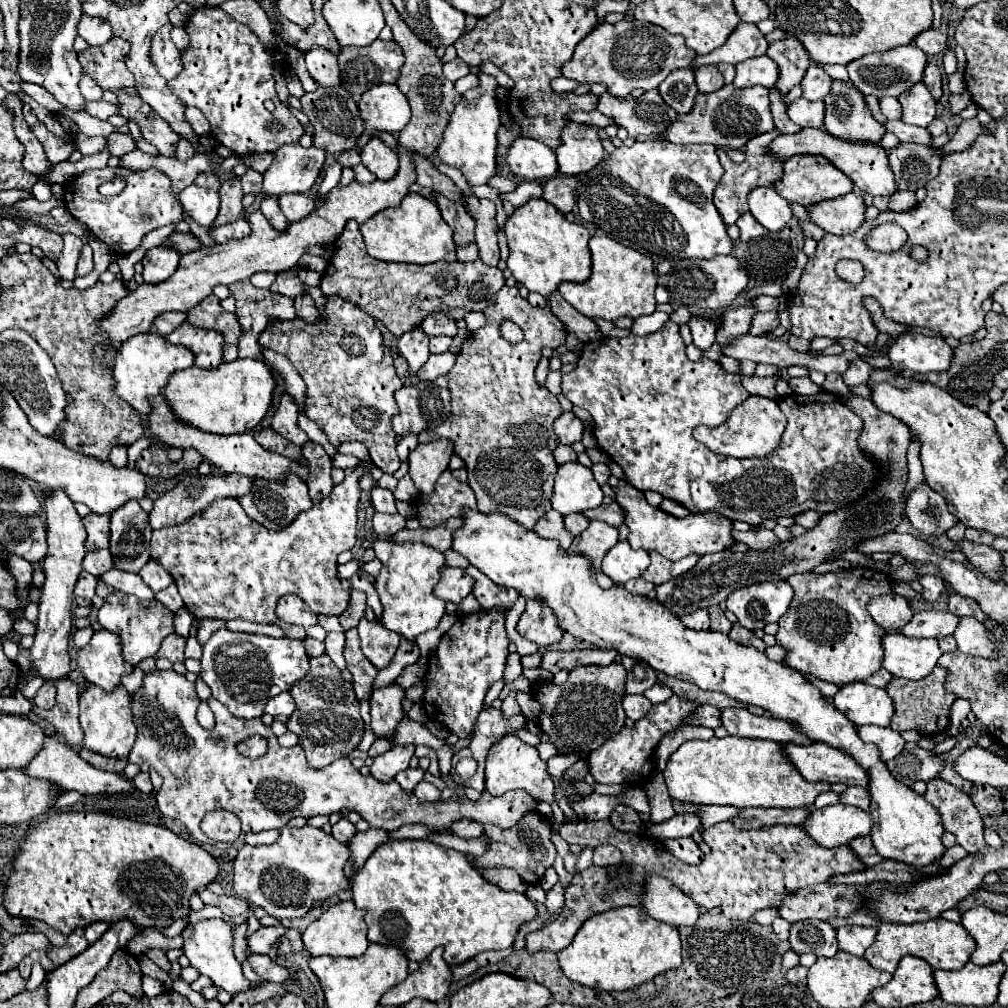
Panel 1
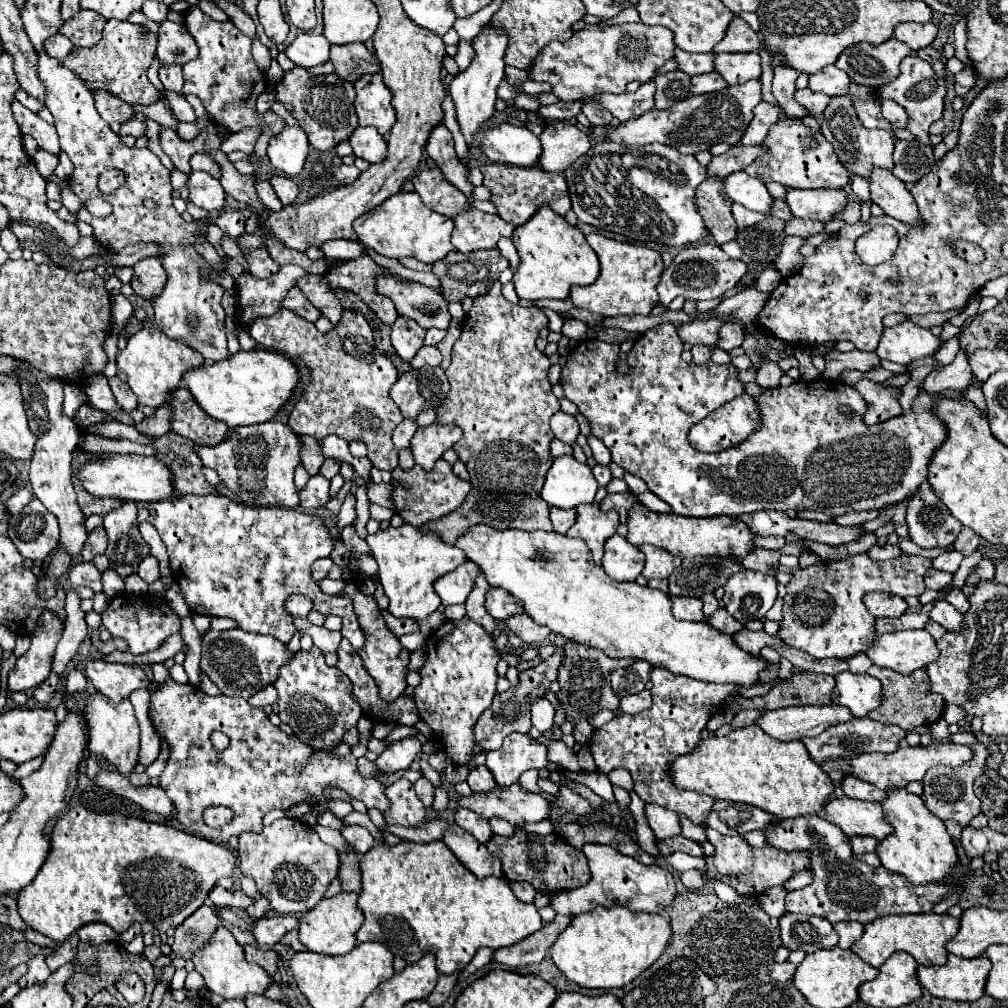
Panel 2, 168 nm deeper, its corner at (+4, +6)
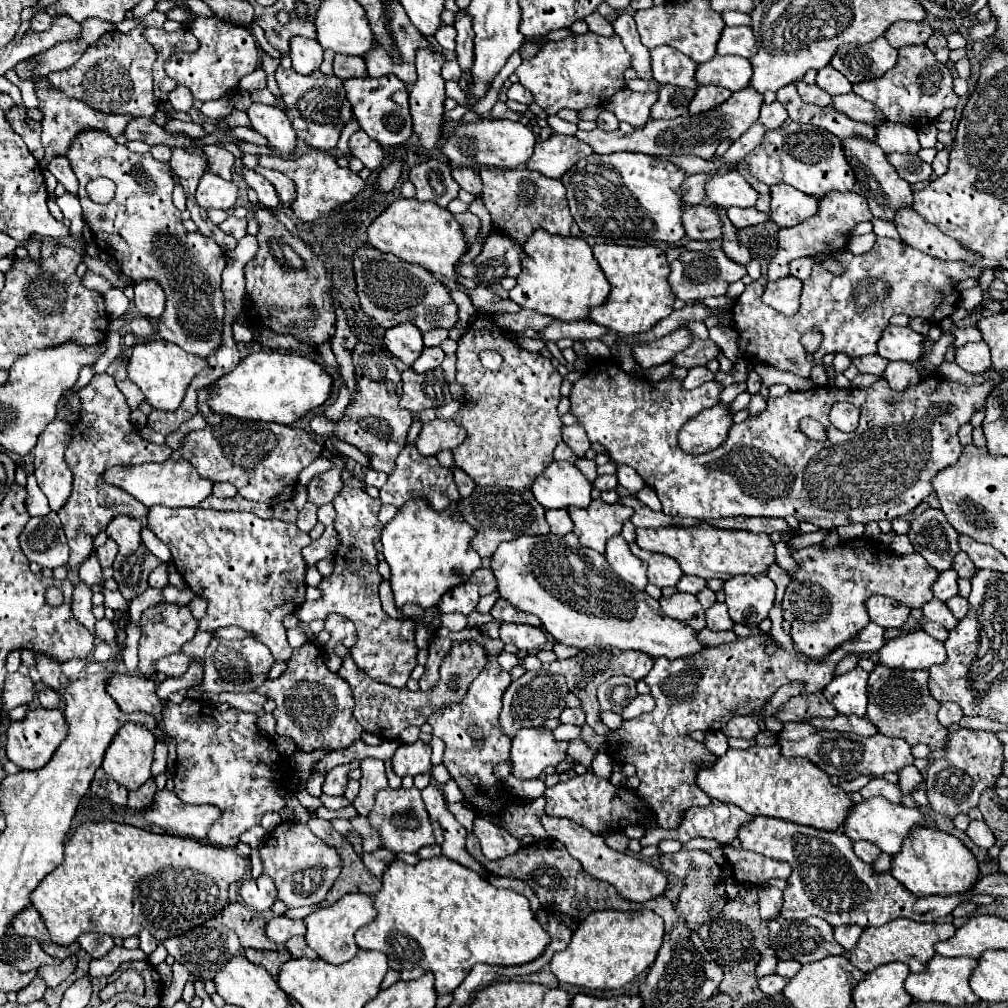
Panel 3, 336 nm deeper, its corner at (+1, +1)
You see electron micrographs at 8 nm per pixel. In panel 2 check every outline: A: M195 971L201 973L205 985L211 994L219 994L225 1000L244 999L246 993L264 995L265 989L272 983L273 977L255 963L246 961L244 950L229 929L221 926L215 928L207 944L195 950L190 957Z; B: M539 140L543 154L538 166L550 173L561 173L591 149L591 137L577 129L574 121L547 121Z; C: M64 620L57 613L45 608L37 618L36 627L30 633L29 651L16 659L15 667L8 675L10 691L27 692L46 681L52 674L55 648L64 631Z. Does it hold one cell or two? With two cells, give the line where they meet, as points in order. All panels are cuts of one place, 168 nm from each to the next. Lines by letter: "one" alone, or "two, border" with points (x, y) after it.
A: one
B: one
C: one

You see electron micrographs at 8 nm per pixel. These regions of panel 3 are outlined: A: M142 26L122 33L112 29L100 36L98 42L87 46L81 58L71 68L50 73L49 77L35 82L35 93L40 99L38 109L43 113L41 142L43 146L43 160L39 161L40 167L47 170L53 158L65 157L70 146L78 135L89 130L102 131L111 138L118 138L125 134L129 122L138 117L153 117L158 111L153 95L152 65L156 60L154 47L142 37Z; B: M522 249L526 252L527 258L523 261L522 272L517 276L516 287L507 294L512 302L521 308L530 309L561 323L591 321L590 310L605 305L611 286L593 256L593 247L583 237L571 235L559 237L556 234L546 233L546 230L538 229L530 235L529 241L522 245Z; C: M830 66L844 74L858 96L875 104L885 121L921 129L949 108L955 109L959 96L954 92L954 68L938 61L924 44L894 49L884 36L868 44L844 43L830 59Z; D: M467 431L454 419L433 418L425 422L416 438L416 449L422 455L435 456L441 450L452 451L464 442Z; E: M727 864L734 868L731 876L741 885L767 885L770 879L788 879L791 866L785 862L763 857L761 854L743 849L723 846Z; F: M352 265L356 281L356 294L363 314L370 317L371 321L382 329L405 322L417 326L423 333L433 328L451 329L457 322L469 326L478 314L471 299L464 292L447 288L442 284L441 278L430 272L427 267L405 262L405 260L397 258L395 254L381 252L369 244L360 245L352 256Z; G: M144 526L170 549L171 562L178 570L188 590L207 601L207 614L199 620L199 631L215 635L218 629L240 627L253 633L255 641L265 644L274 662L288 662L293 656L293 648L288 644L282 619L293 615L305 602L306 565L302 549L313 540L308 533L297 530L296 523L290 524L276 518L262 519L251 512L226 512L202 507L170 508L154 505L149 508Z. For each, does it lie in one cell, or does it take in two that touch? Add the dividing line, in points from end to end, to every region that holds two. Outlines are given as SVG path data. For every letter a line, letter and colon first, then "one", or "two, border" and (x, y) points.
A: two, border (49, 77), (51, 85), (68, 97), (81, 100), (105, 113), (131, 114), (135, 116)
B: one
C: two, border (897, 49), (897, 59), (882, 75), (857, 81), (853, 84)
D: one
E: one
F: two, border (449, 289), (449, 295), (457, 306), (457, 318), (459, 321)
G: one

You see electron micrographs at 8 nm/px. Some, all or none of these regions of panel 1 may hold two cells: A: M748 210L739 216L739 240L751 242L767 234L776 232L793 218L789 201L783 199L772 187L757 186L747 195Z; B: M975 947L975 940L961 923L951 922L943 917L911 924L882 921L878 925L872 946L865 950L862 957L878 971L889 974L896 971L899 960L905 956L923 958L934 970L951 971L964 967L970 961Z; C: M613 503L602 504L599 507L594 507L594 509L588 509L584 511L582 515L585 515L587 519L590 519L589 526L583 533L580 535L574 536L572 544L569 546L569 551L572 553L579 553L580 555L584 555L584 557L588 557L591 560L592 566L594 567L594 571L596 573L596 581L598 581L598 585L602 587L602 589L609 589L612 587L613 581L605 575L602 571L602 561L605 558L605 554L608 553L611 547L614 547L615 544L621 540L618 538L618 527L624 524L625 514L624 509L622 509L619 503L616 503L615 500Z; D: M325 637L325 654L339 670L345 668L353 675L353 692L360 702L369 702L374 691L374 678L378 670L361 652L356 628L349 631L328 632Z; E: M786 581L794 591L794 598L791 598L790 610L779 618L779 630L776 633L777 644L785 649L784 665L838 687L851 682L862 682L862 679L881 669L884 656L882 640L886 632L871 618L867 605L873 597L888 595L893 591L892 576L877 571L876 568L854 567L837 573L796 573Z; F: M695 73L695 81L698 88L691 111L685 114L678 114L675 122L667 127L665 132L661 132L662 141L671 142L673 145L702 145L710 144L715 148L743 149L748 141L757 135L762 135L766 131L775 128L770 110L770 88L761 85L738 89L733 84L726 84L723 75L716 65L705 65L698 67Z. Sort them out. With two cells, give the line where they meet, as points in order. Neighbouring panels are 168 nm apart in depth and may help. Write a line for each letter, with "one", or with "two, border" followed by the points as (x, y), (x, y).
A: two, border (748, 209), (750, 214), (768, 230)
B: one
C: two, border (590, 520), (602, 520), (617, 528)
D: two, border (344, 631), (343, 658), (346, 667)
E: one
F: two, border (725, 84), (718, 90), (698, 92)

